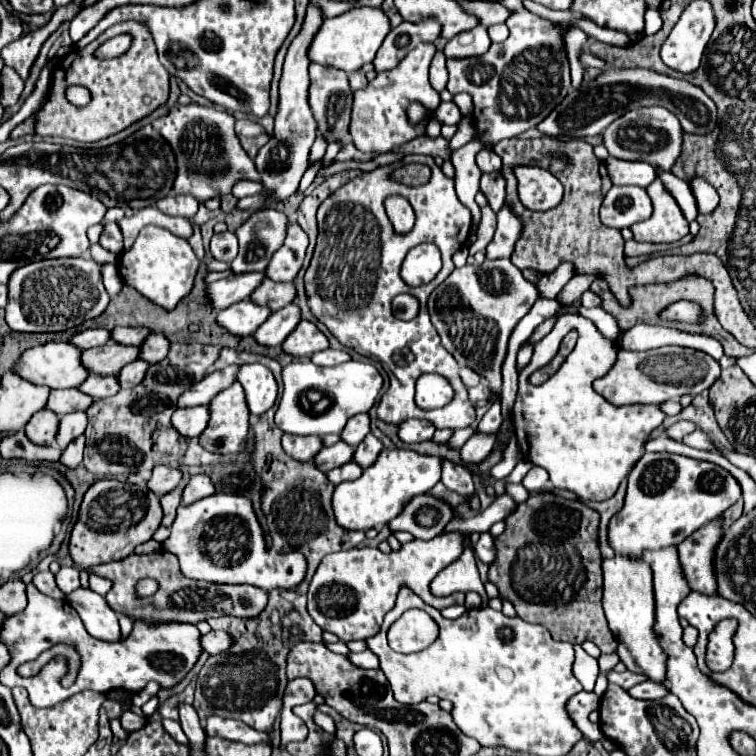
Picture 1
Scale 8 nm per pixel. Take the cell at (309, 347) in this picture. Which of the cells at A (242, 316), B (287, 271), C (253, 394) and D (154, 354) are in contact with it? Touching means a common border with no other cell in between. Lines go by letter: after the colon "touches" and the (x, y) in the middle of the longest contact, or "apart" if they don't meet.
A: apart
B: apart
C: apart
D: apart

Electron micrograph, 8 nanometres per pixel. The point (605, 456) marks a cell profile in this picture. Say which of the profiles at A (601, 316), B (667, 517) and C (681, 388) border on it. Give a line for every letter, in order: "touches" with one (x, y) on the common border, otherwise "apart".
A: touches (596, 327)
B: touches (634, 465)
C: touches (607, 399)

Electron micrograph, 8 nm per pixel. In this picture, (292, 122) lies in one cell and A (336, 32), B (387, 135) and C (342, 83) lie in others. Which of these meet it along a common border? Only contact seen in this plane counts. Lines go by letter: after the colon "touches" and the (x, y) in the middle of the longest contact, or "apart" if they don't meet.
A: touches (312, 41)
B: apart
C: touches (308, 101)

